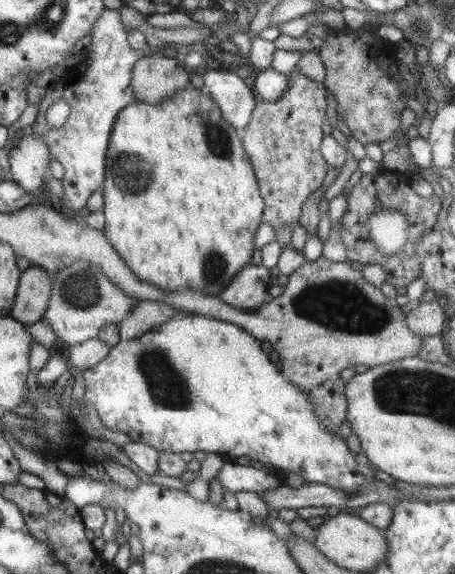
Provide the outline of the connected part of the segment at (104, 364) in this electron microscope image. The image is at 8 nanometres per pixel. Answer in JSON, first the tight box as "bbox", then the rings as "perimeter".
{"bbox":[82,313,375,495],"perimeter":[[[186,313],[183,315],[176,315],[170,317],[170,319],[154,325],[150,331],[146,331],[136,339],[128,339],[126,341],[119,341],[114,344],[106,357],[93,365],[91,369],[84,370],[82,378],[84,378],[84,396],[82,403],[85,407],[92,407],[96,411],[99,422],[110,429],[110,431],[118,431],[124,433],[126,437],[130,437],[133,442],[144,443],[148,447],[154,447],[158,451],[168,450],[170,453],[180,454],[182,451],[188,451],[188,453],[194,453],[195,451],[204,451],[206,453],[215,453],[217,455],[226,455],[226,457],[248,457],[251,461],[258,461],[265,466],[271,466],[272,468],[282,469],[284,471],[290,471],[290,473],[296,473],[304,484],[322,484],[332,487],[332,489],[338,489],[340,491],[345,490],[346,495],[354,493],[358,487],[362,485],[368,485],[370,481],[375,481],[372,474],[372,465],[368,462],[368,458],[359,451],[358,454],[352,454],[346,444],[338,434],[334,432],[326,432],[326,428],[318,422],[312,406],[310,406],[310,400],[304,397],[302,391],[298,390],[292,383],[289,383],[280,374],[280,364],[274,364],[270,362],[268,353],[260,347],[260,343],[254,340],[251,335],[248,335],[241,327],[226,323],[222,320],[212,319],[210,317]]]}

